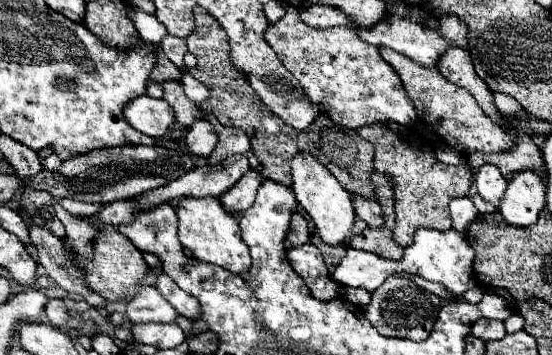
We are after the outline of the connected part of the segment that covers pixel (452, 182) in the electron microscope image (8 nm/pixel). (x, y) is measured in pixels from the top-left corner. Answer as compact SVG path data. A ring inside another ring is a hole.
M377 122L357 130L365 140L375 146L375 170L385 172L395 184L395 230L393 240L405 248L413 244L413 236L417 228L433 228L433 230L449 230L449 202L455 196L467 196L471 186L471 172L465 166L449 166L435 160L433 144L413 126L397 126L393 122Z

